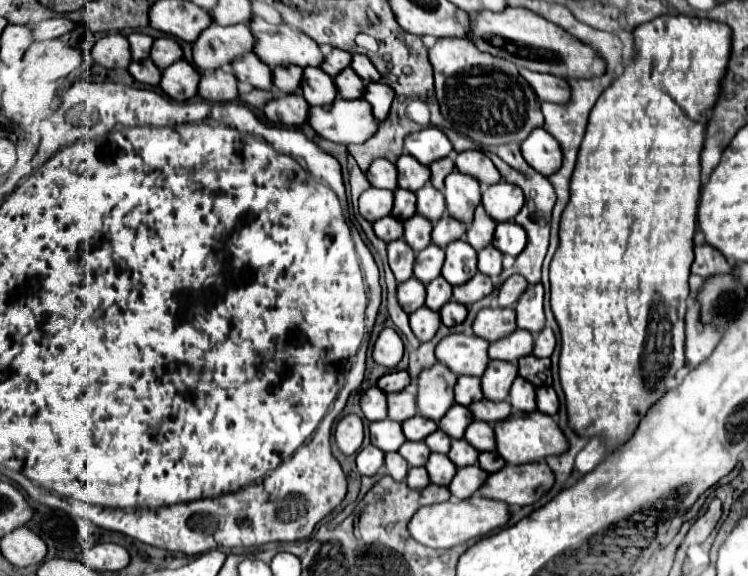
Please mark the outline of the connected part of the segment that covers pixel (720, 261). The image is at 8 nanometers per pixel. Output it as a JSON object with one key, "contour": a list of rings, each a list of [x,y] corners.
{"contour":[[[696,245],[694,247],[694,263],[692,263],[692,273],[700,277],[712,277],[720,273],[730,273],[732,267],[724,259],[724,255],[718,249],[712,249],[712,245]]]}

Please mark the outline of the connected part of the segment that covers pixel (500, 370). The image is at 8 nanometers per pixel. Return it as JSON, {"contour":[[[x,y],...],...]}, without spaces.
{"contour":[[[490,361],[482,379],[482,393],[486,399],[492,401],[504,401],[508,397],[508,389],[512,381],[516,379],[518,369],[516,363],[508,361]]]}

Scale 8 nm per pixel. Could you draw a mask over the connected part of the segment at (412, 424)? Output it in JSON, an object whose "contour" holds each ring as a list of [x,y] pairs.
{"contour":[[[414,415],[402,423],[402,431],[408,441],[422,441],[436,429],[438,429],[438,425],[432,419],[426,419],[422,415]]]}

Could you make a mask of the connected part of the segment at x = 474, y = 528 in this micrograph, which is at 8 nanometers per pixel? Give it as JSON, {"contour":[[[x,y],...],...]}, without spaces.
{"contour":[[[478,493],[464,501],[446,501],[430,507],[420,507],[418,513],[408,523],[408,533],[414,541],[430,549],[448,549],[456,545],[464,545],[470,539],[486,537],[490,531],[508,523],[508,507],[494,499],[484,499]]]}

